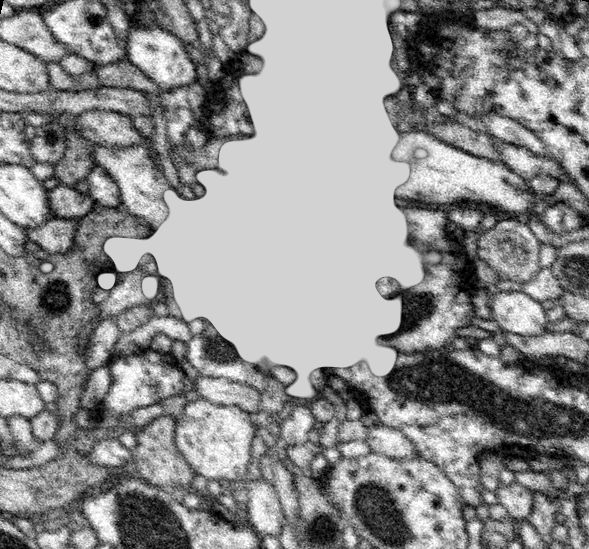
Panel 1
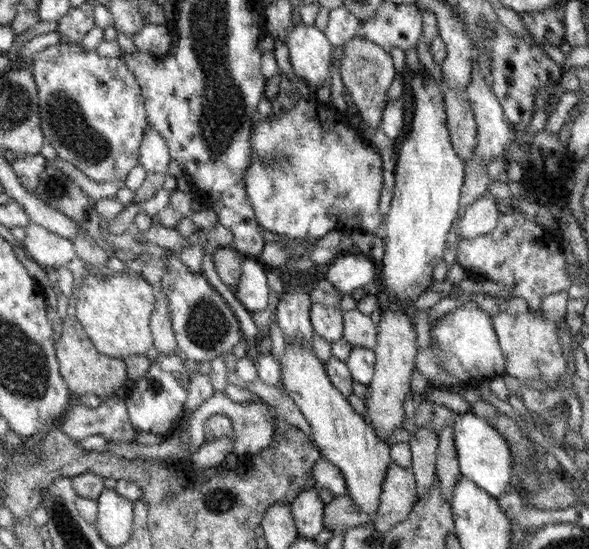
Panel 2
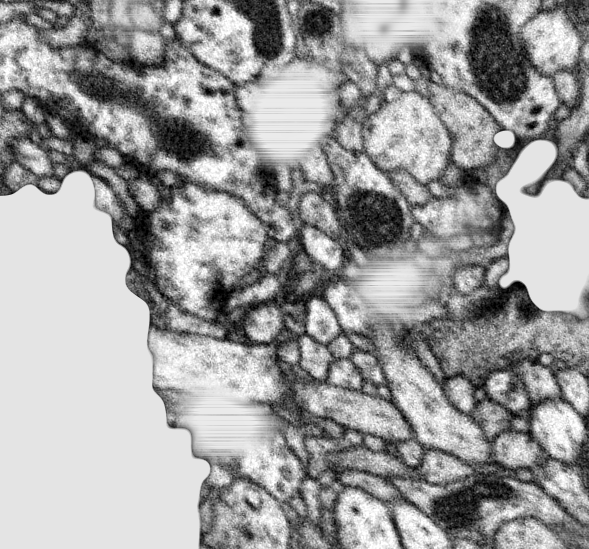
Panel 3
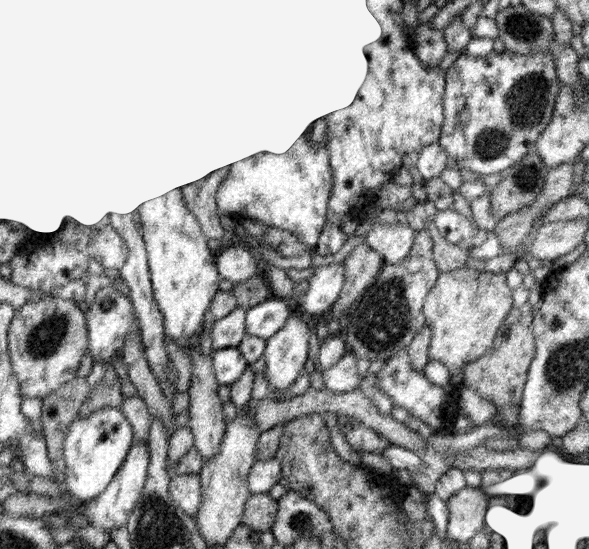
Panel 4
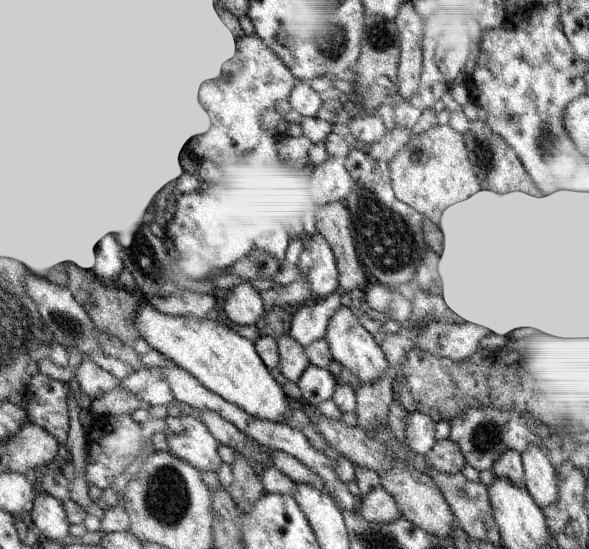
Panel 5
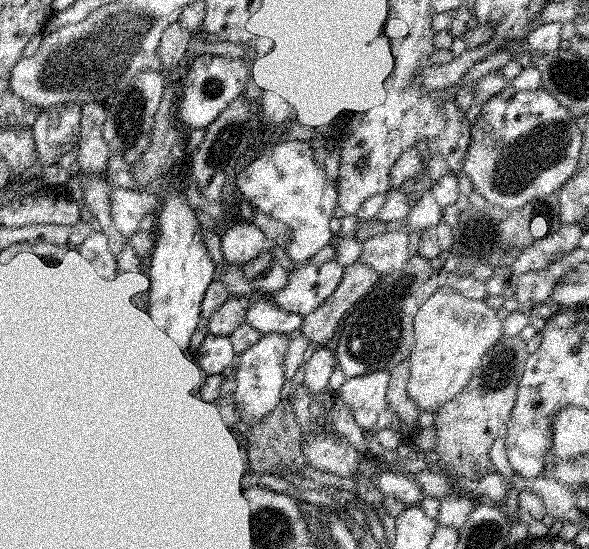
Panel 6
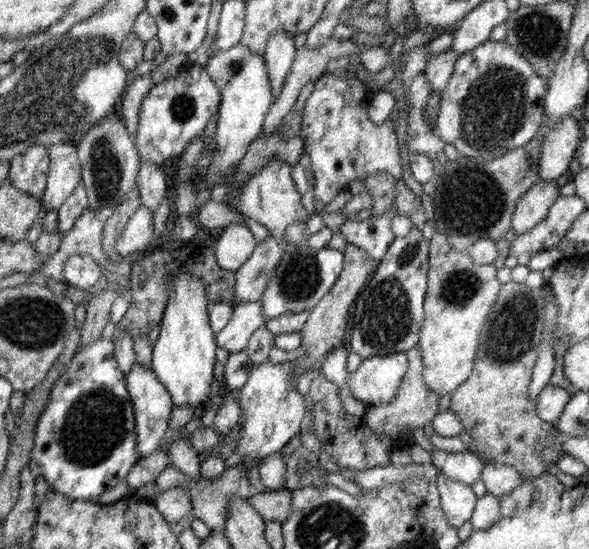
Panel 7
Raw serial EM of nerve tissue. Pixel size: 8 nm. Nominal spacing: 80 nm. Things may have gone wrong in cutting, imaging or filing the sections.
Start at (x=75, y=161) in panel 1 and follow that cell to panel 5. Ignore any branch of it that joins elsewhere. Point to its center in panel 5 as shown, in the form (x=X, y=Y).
(x=445, y=455)

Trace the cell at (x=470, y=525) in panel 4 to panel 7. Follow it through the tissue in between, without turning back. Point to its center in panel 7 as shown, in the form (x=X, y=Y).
(x=458, y=500)

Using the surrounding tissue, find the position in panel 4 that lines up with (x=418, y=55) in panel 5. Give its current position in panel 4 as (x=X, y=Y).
(x=539, y=215)

